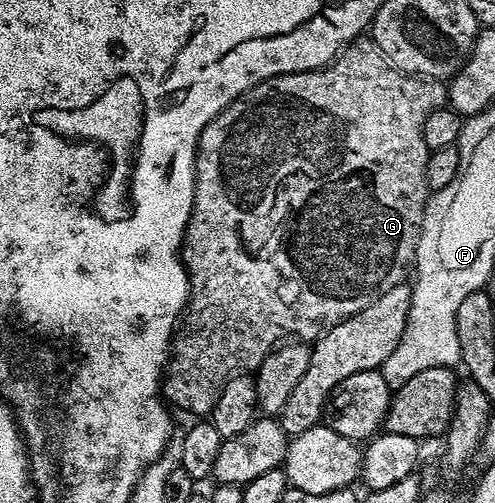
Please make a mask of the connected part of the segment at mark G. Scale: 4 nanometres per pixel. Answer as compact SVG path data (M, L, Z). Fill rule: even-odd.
M360 38L348 44L323 68L312 72L281 74L253 86L245 94L238 96L229 107L221 110L217 118L210 120L205 130L201 130L201 138L195 151L195 197L181 249L191 294L187 298L181 323L175 329L169 359L161 377L161 396L168 405L176 404L181 411L192 412L195 418L210 417L223 383L233 375L247 374L258 369L276 343L275 336L284 332L287 335L284 337L314 342L324 332L328 332L345 318L365 310L365 306L372 304L384 292L393 290L393 286L408 279L415 263L419 232L423 229L423 211L429 199L429 149L423 137L423 127L426 119L446 104L447 84L444 81L407 75L387 61L374 40Z

